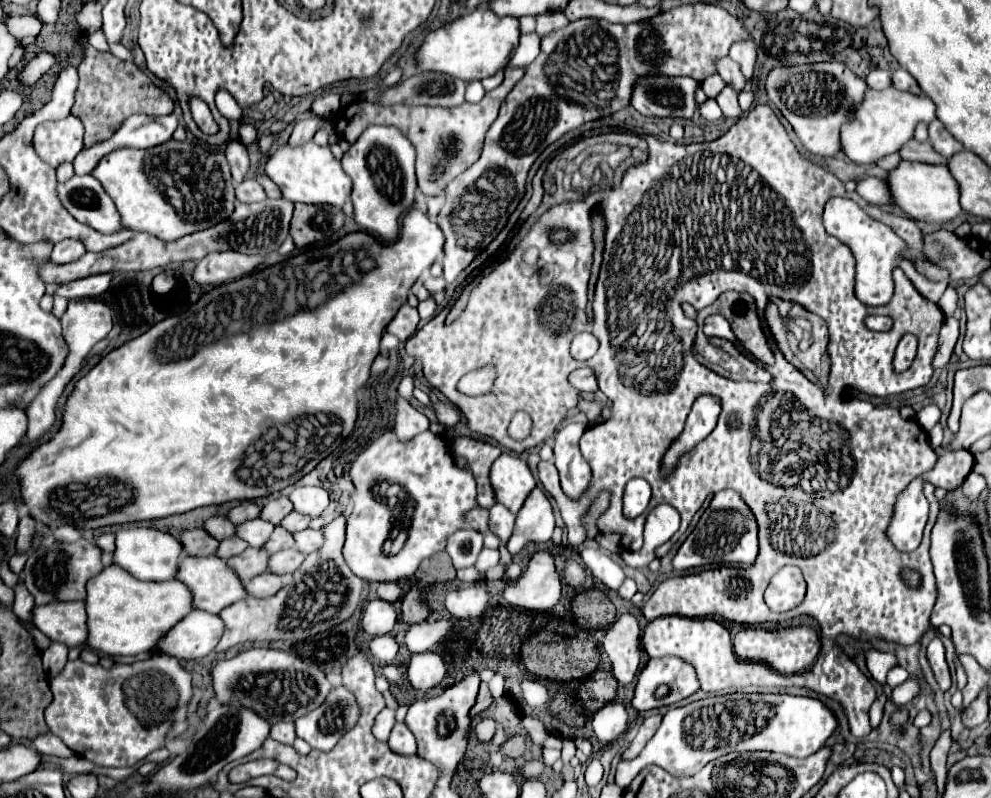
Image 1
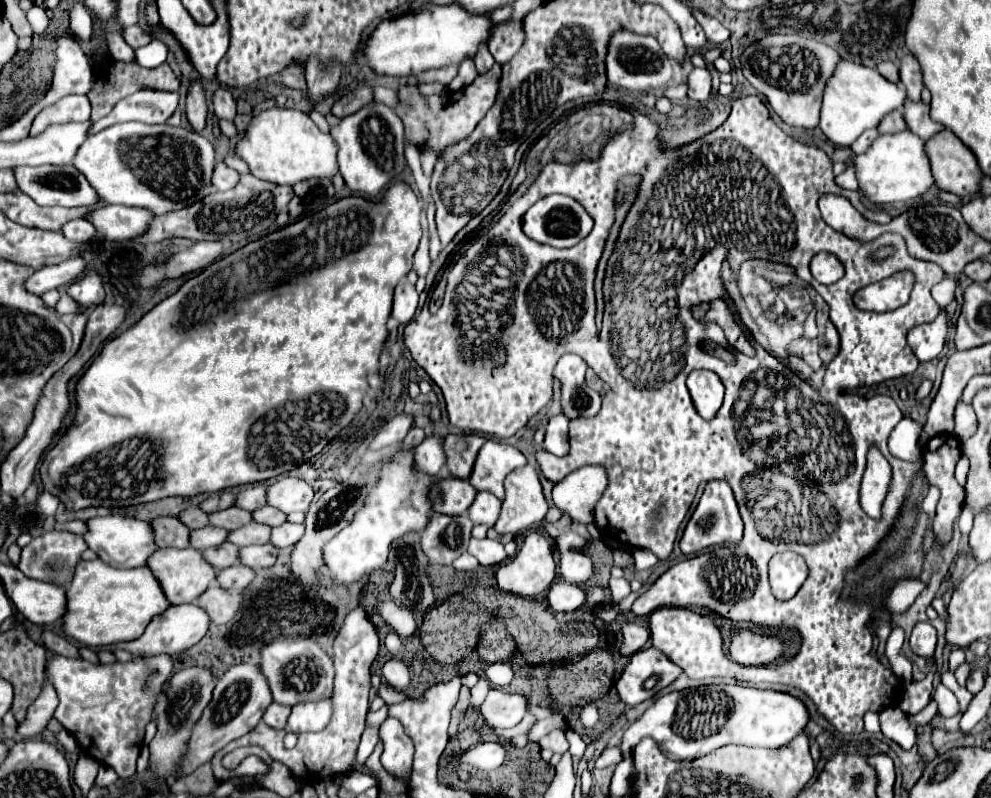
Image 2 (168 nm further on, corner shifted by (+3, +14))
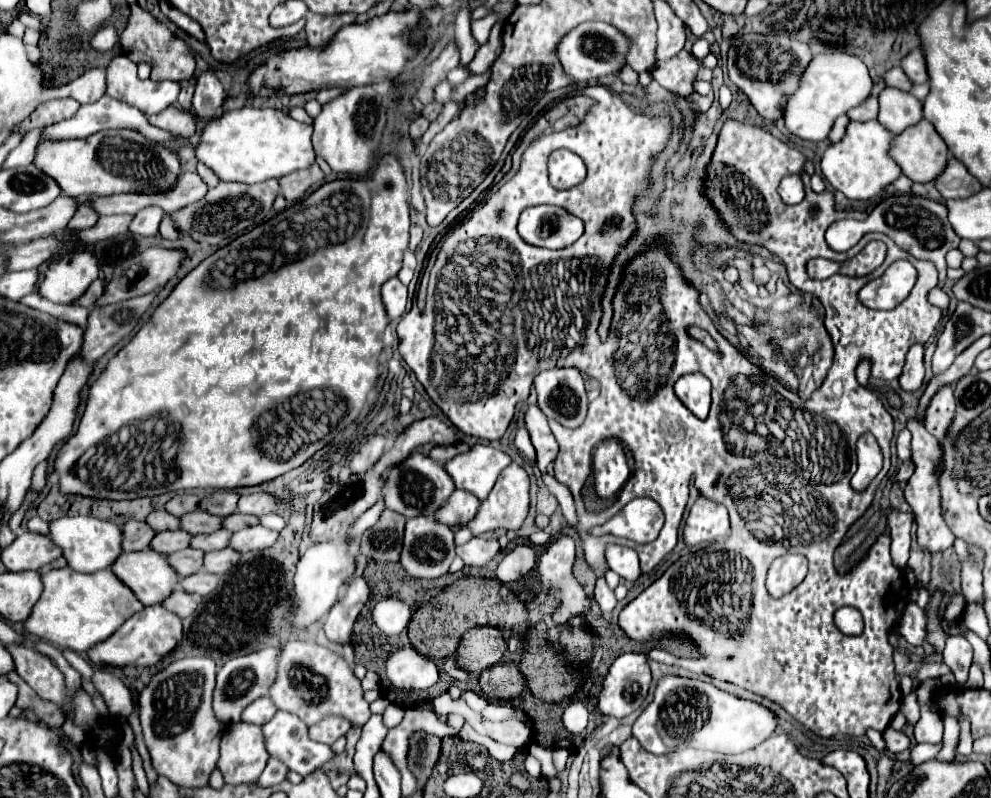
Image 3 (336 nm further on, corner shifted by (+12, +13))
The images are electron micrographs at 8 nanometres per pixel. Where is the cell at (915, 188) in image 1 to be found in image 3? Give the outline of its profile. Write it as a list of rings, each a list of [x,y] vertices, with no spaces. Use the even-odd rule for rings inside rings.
[[[849,120],[845,136],[827,146],[827,150],[821,156],[821,172],[823,178],[839,192],[843,192],[849,200],[869,200],[883,192],[887,184],[891,184],[897,176],[901,176],[899,166],[891,162],[887,154],[887,146],[891,144],[893,134],[887,134],[879,122],[853,122]]]

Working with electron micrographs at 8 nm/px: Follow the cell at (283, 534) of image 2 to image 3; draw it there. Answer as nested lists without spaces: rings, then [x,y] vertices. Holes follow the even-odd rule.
[[[251,526],[251,528],[243,528],[239,532],[235,532],[229,540],[229,548],[237,550],[237,552],[249,552],[249,550],[263,550],[267,546],[271,546],[277,540],[279,532],[267,530],[263,526]]]

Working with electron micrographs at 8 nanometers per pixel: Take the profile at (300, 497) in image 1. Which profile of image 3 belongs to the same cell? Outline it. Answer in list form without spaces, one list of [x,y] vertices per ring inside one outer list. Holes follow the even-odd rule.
[[[247,494],[247,496],[241,496],[241,498],[239,498],[237,510],[239,510],[241,514],[261,516],[261,514],[277,512],[279,506],[277,506],[277,502],[275,502],[271,496],[267,496],[267,494]]]

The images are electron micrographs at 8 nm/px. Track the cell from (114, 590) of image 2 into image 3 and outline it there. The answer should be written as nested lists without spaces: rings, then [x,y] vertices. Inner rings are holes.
[[[65,566],[41,574],[41,580],[43,594],[35,602],[29,618],[23,622],[23,630],[57,648],[87,652],[95,642],[109,638],[127,618],[143,608],[135,594],[131,594],[131,590],[127,590],[127,586],[123,586],[123,582],[119,582],[119,578],[109,570],[83,574]]]

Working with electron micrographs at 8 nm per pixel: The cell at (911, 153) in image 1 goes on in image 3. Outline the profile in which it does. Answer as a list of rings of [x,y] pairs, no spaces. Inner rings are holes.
[[[873,90],[873,92],[869,94],[869,98],[865,98],[865,100],[863,100],[859,106],[851,108],[851,110],[847,112],[847,116],[849,116],[851,120],[865,122],[865,120],[873,120],[877,110],[879,110],[879,104],[877,104],[877,92]]]

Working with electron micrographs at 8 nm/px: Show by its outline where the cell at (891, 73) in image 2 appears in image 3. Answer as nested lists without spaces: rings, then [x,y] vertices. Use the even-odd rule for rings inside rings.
[[[893,68],[885,74],[885,82],[887,86],[893,86],[893,88],[899,88],[903,92],[911,92],[913,88],[913,82],[907,78],[907,74],[901,70],[901,68]]]

